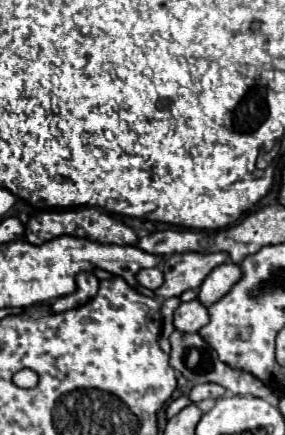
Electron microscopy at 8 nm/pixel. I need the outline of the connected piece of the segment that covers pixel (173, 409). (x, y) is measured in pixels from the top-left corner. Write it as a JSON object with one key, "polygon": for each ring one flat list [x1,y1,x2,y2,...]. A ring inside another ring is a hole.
{"polygon":[[182,396,176,400,173,400,166,408,167,419,172,418,175,416,175,414,178,414,183,408,185,408,185,406,188,406,192,403,193,402,191,402,187,396]]}

